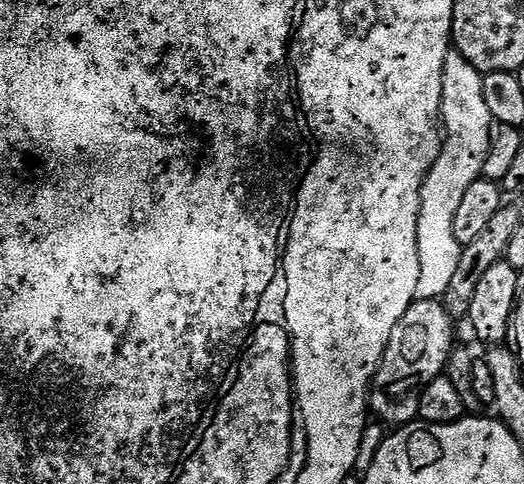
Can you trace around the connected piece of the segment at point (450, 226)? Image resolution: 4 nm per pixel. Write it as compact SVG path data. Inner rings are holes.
M450 51L443 63L443 99L441 100L441 119L447 136L444 138L439 159L425 176L421 188L421 206L419 207L419 227L417 228L417 246L419 247L419 283L415 287L415 295L419 301L435 301L444 298L451 278L459 268L459 255L463 246L455 239L455 215L459 212L459 203L466 193L467 187L475 183L481 176L483 163L489 150L489 136L495 124L491 111L487 109L487 99L483 97L483 74L463 55Z

